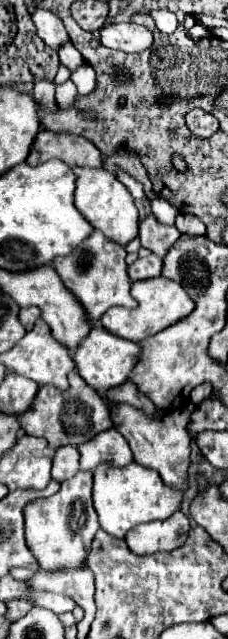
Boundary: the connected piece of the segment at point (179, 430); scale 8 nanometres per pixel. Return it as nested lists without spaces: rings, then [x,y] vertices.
[[[187,402],[179,410],[165,414],[161,420],[153,420],[147,414],[143,414],[141,410],[131,410],[131,406],[111,406],[113,424],[127,438],[135,462],[141,464],[141,466],[157,470],[161,480],[169,488],[179,490],[179,492],[185,492],[189,488],[187,464],[189,464],[189,452],[191,452],[189,444],[191,444],[191,440],[185,432],[185,426],[187,426],[193,410],[195,410],[195,406],[191,402]]]

